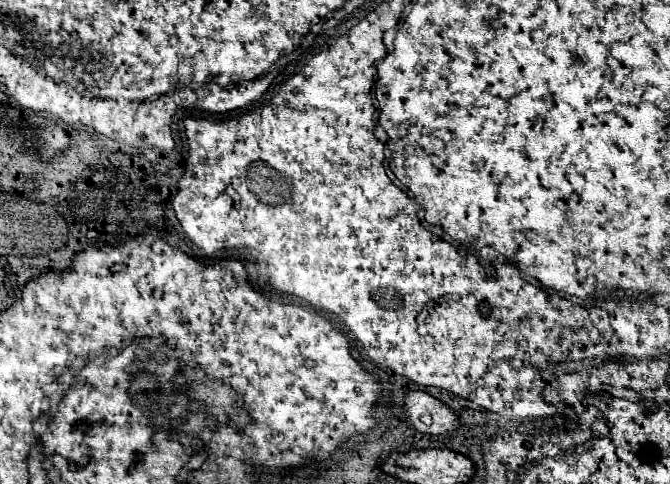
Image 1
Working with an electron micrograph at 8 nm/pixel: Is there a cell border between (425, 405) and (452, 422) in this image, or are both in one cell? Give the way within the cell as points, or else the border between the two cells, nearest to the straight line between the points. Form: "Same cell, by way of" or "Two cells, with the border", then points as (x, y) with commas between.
Same cell, by way of (440, 412)

